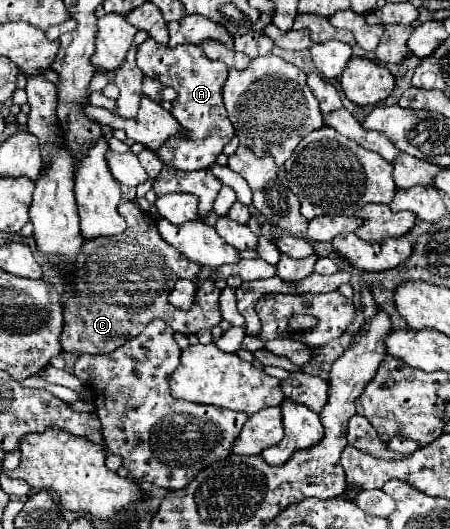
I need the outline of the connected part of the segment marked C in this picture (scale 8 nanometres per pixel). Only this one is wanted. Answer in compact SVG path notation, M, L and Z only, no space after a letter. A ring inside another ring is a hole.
M132 200L120 204L120 216L126 220L126 230L120 236L108 236L108 238L94 238L94 240L84 240L84 246L80 250L80 258L76 258L76 298L68 298L66 306L64 306L64 332L60 336L62 340L62 348L66 352L78 352L78 354L106 354L112 352L112 346L122 346L126 340L132 340L136 334L140 334L144 330L144 326L152 320L164 320L168 322L176 332L182 334L190 334L190 332L198 332L202 328L212 328L220 322L220 308L218 308L218 296L220 290L216 288L216 282L228 276L240 276L242 280L250 282L250 280L264 280L264 278L272 278L276 276L276 268L264 260L242 260L238 264L226 264L214 270L214 274L208 280L200 280L200 264L190 262L188 258L184 258L182 254L178 254L172 246L168 246L158 230L156 230L156 220L144 212L142 208L138 208ZM180 278L188 278L192 282L196 282L198 292L206 292L206 298L198 298L196 306L192 306L192 310L176 310L170 302L168 302L168 294L172 292L172 286L180 280Z

